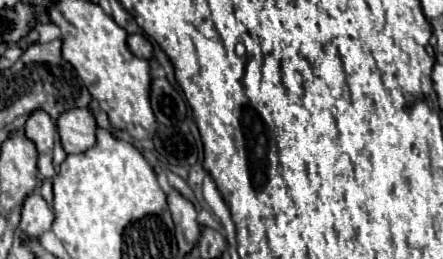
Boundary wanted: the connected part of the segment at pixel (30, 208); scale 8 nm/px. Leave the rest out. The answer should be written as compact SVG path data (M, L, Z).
M30 192L22 204L22 220L20 220L20 230L26 232L28 236L36 238L42 232L50 230L54 222L54 214L46 200L38 192Z

